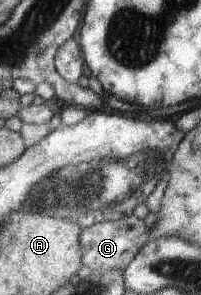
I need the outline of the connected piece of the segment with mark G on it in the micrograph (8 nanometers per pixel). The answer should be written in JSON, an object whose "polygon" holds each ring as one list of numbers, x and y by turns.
{"polygon":[[128,215,122,219,93,223,80,234,80,251,82,264,92,270,121,271,133,262,137,253,150,241,150,228,135,215]]}

